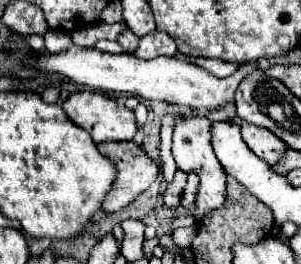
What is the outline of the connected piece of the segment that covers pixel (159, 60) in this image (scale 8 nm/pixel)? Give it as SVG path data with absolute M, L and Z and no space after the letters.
M71 45L69 49L57 55L41 55L35 63L39 71L47 73L61 73L75 83L87 85L95 91L115 91L115 93L129 93L143 99L157 99L165 103L173 103L179 107L195 107L199 111L221 109L235 103L235 92L239 83L255 68L259 67L257 61L242 64L238 70L225 79L219 79L201 67L177 59L177 57L155 57L155 59L139 59L129 53L103 53L97 49L81 49Z

